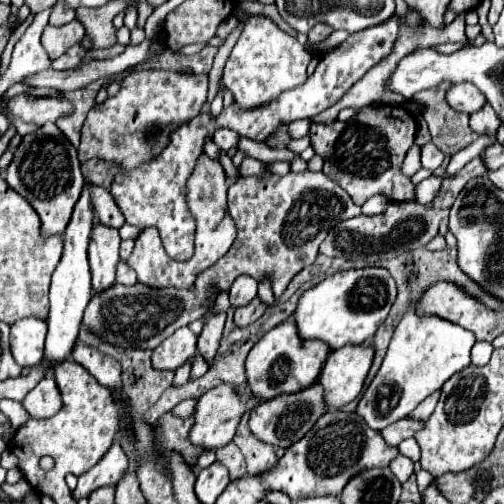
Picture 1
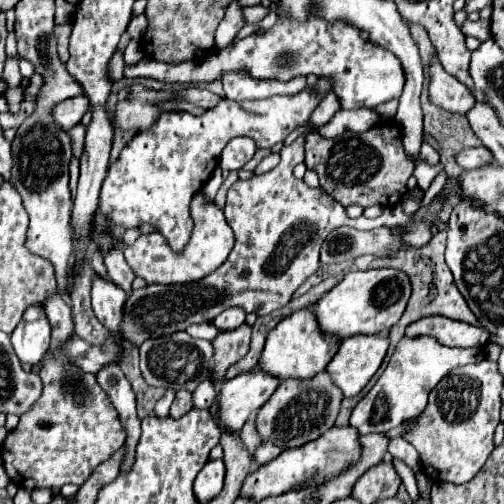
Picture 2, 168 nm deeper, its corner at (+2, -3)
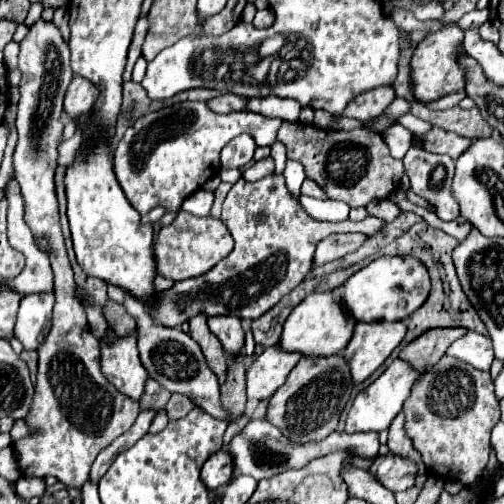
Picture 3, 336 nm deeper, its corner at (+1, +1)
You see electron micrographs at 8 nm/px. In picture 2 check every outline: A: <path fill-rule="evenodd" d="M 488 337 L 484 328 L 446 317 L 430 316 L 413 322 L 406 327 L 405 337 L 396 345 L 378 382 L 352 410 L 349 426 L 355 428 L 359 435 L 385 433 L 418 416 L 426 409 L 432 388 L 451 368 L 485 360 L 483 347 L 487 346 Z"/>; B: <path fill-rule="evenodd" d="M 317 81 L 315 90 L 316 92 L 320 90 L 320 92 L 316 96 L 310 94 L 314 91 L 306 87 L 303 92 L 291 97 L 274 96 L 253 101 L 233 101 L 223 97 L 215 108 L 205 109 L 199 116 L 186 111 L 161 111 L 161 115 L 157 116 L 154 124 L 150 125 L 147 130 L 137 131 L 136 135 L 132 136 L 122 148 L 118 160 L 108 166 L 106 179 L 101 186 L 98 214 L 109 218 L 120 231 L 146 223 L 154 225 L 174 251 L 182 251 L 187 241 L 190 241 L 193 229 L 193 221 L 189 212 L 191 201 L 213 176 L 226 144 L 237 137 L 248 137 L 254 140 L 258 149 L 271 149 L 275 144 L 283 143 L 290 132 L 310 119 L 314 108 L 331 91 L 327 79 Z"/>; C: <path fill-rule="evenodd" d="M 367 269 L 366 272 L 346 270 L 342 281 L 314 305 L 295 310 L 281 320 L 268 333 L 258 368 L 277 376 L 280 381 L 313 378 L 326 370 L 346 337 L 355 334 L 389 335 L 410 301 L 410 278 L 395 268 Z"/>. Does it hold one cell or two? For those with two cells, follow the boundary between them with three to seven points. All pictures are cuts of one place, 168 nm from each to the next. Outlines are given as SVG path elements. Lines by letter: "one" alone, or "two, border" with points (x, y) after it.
A: two, border (405, 337), (428, 335), (446, 346), (480, 347), (482, 349)
B: one
C: two, border (312, 306), (317, 323), (325, 331), (334, 333), (342, 340)

